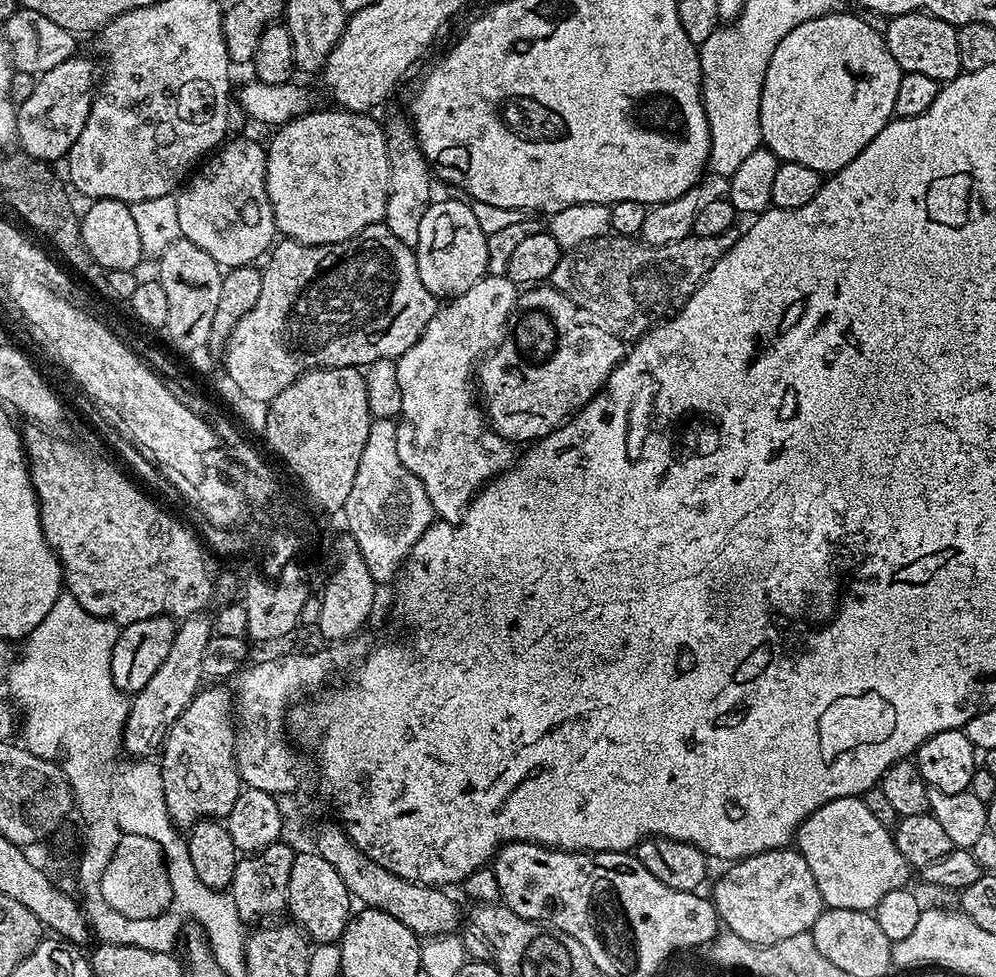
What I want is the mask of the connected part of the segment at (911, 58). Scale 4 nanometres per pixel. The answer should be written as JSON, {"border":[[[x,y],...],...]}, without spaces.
{"border":[[[907,12],[891,17],[887,24],[888,29],[883,29],[882,35],[901,73],[926,74],[926,78],[941,82],[953,80],[960,75],[962,69],[958,58],[957,25],[932,16],[929,12]]]}

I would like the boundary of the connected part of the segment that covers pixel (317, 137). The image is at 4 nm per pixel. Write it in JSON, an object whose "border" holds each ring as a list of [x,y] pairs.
{"border":[[[313,110],[307,112],[305,116],[300,116],[296,120],[289,120],[286,124],[281,124],[275,129],[272,141],[267,141],[266,170],[264,171],[264,181],[266,190],[270,198],[270,206],[274,214],[276,231],[281,237],[289,240],[296,240],[299,244],[337,244],[343,240],[349,240],[359,234],[366,226],[379,224],[384,219],[386,210],[386,198],[388,197],[388,183],[390,182],[390,166],[388,165],[388,138],[382,124],[375,120],[375,115],[362,112],[346,112],[335,110],[336,112],[319,112]]]}

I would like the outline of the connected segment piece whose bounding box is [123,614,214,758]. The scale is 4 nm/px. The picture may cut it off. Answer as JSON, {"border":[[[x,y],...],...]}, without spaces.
{"border":[[[207,615],[185,616],[179,621],[174,642],[170,645],[170,654],[166,662],[158,666],[154,678],[146,682],[141,692],[131,697],[128,706],[128,717],[124,727],[123,751],[132,758],[152,758],[161,751],[164,740],[172,724],[188,706],[197,692],[202,688],[200,679],[205,679],[203,658],[207,643],[214,635],[214,624]]]}

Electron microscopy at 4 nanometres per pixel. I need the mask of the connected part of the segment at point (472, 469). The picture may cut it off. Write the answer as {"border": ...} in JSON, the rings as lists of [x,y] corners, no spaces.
{"border":[[[504,274],[483,276],[474,282],[474,286],[470,286],[470,290],[466,290],[466,294],[453,296],[441,303],[434,318],[430,318],[426,330],[422,330],[418,342],[414,342],[414,346],[410,346],[410,350],[396,360],[398,387],[402,390],[402,410],[396,424],[398,458],[402,458],[402,466],[406,466],[406,470],[418,478],[418,482],[422,482],[426,498],[430,498],[432,503],[433,513],[450,524],[459,524],[464,519],[468,503],[476,497],[477,492],[514,463],[513,445],[492,429],[483,407],[478,403],[474,373],[478,361],[505,340],[510,328],[508,315],[512,311],[515,313],[517,308],[518,286],[513,280]]]}

